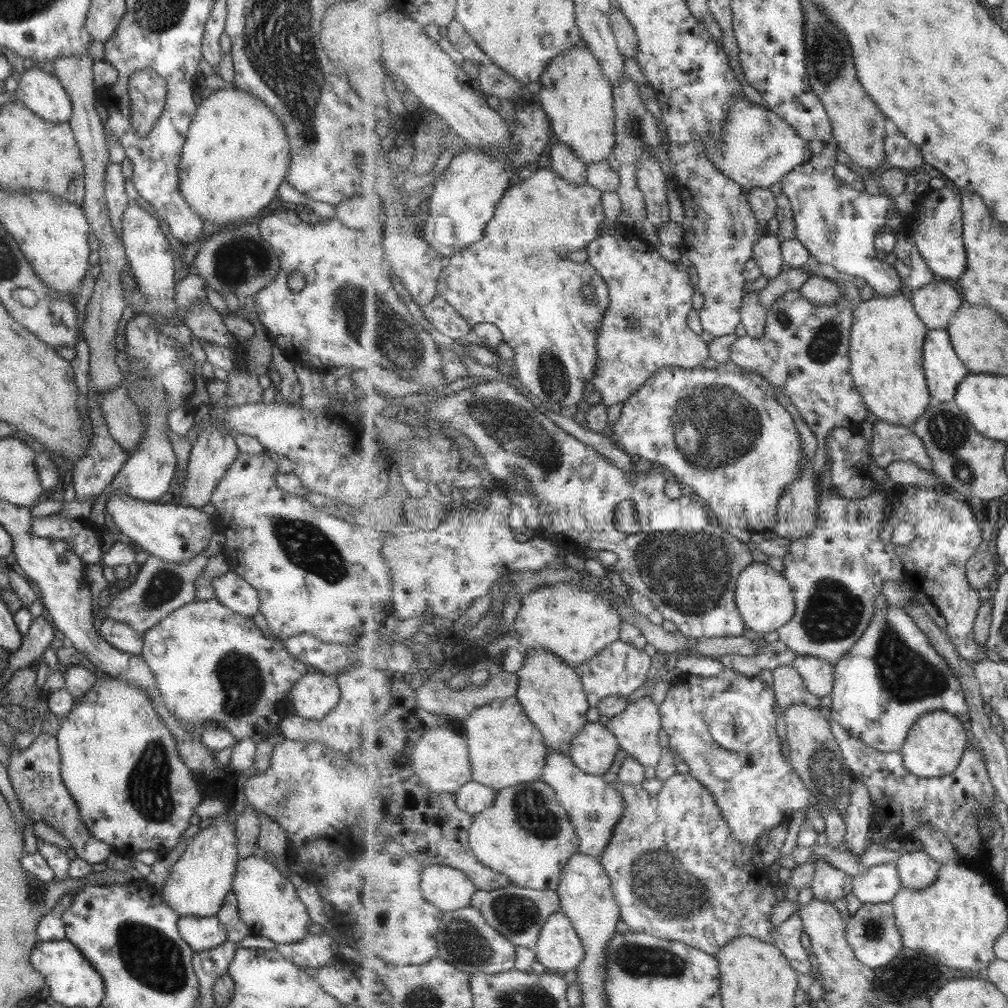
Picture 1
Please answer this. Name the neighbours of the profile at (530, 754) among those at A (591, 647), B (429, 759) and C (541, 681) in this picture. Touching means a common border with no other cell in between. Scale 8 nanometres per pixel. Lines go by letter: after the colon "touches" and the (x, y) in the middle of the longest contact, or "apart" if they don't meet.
A: apart
B: touches (469, 755)
C: touches (532, 721)

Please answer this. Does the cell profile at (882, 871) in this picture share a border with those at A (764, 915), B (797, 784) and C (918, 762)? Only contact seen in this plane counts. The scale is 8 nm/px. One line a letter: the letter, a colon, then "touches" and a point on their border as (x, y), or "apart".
A: apart
B: apart
C: apart

